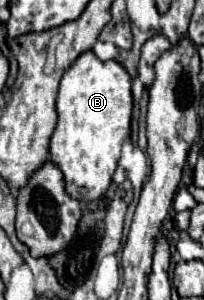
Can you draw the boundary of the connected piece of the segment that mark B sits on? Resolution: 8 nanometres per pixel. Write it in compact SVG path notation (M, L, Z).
M93 50L83 52L61 78L59 120L49 144L51 162L63 172L67 192L79 200L101 198L113 178L131 124L131 76L117 60L101 62Z

